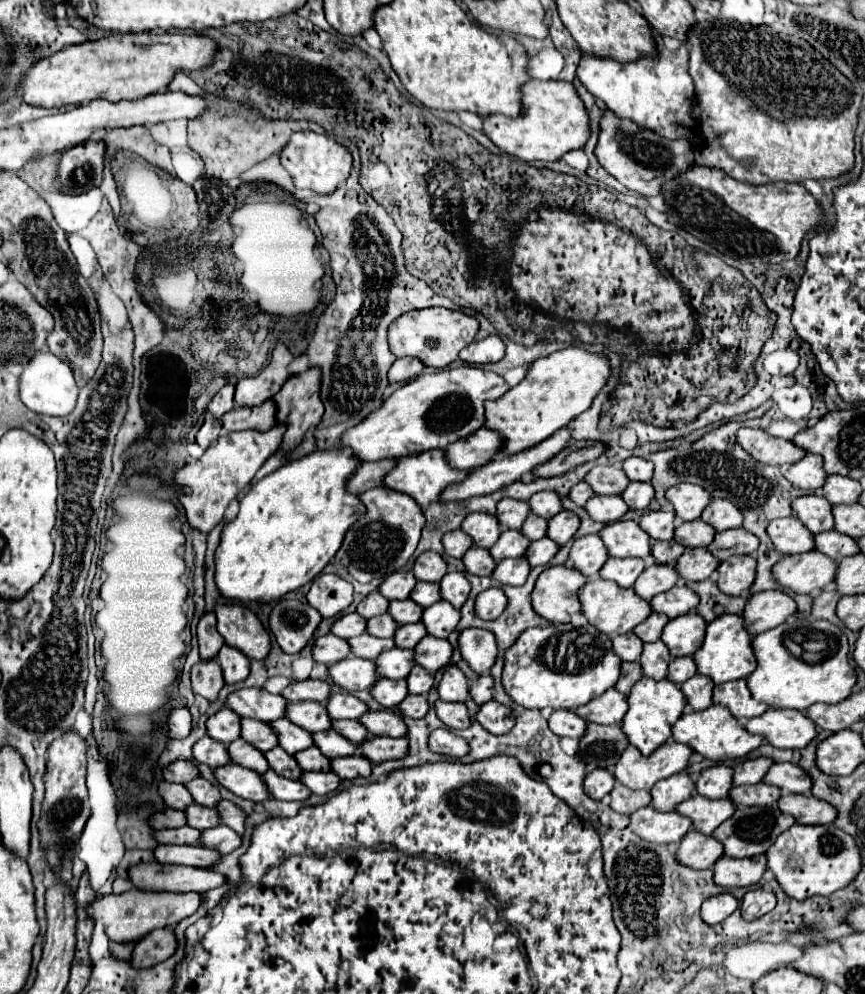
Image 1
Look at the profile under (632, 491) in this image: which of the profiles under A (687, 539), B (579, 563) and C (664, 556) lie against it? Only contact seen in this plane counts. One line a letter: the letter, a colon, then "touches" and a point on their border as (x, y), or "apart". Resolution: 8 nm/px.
A: apart
B: apart
C: apart

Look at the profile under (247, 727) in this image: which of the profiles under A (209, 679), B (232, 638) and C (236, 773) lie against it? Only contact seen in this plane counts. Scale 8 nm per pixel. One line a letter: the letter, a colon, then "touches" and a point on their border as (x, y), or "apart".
A: apart
B: apart
C: apart

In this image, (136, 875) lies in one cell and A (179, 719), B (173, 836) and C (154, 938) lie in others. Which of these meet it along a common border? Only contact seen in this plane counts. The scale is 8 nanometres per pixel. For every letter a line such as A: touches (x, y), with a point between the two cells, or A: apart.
A: apart
B: apart
C: apart

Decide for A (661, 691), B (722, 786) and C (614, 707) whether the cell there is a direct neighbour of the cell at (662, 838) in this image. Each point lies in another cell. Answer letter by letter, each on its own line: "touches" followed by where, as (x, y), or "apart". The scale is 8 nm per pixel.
A: apart
B: apart
C: apart

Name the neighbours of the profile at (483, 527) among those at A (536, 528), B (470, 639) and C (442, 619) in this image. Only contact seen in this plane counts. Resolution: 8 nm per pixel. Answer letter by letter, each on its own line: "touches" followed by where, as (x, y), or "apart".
A: apart
B: apart
C: apart

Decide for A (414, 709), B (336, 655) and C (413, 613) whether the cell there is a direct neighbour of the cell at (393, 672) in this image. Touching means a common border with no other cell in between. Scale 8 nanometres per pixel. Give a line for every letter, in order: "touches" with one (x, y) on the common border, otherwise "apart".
A: apart
B: apart
C: apart

